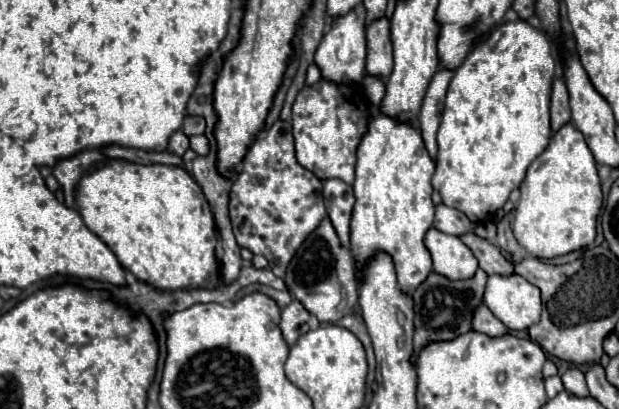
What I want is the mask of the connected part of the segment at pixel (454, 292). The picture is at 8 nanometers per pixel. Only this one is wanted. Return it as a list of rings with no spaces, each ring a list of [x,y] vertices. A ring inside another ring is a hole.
[[[478,269],[476,275],[472,279],[466,279],[466,281],[450,281],[438,273],[428,275],[428,279],[412,295],[414,311],[416,311],[416,317],[414,317],[414,325],[416,325],[414,349],[416,349],[416,355],[430,341],[454,339],[460,333],[466,333],[472,329],[472,313],[474,313],[474,307],[478,307],[478,303],[482,303],[486,277],[488,275],[482,269]]]

